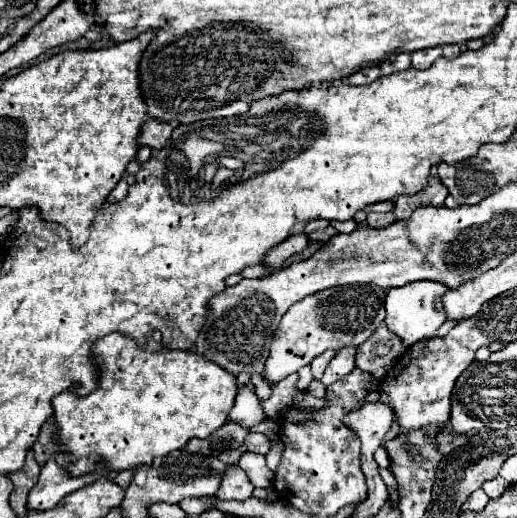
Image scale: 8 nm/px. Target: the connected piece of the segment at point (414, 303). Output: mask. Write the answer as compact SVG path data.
M420 280L420 282L410 282L402 288L390 288L388 296L386 296L386 326L398 334L402 338L402 342L406 344L406 348L410 348L412 344L426 340L430 336L434 336L434 332L446 322L446 314L442 310L442 296L446 294L448 286L446 284L438 284L438 282L430 282L430 280Z

